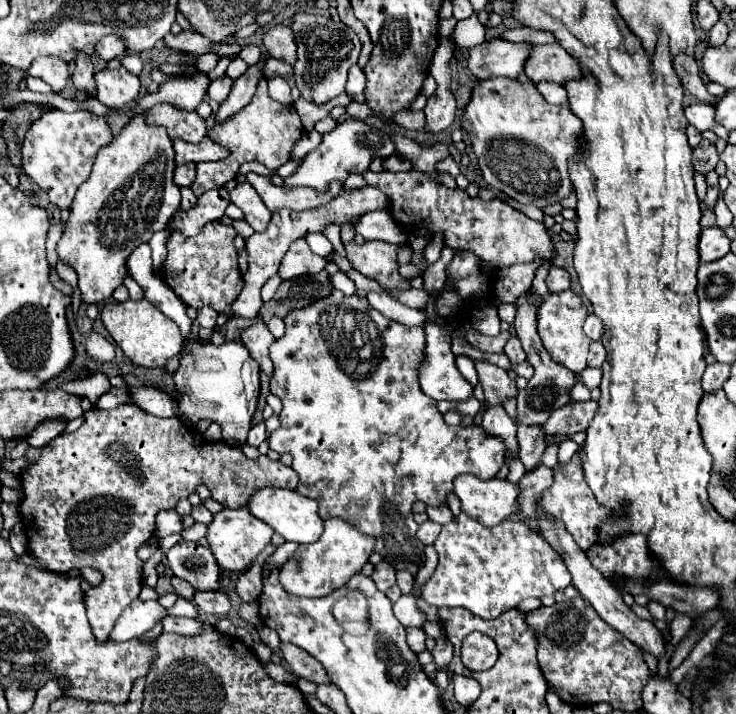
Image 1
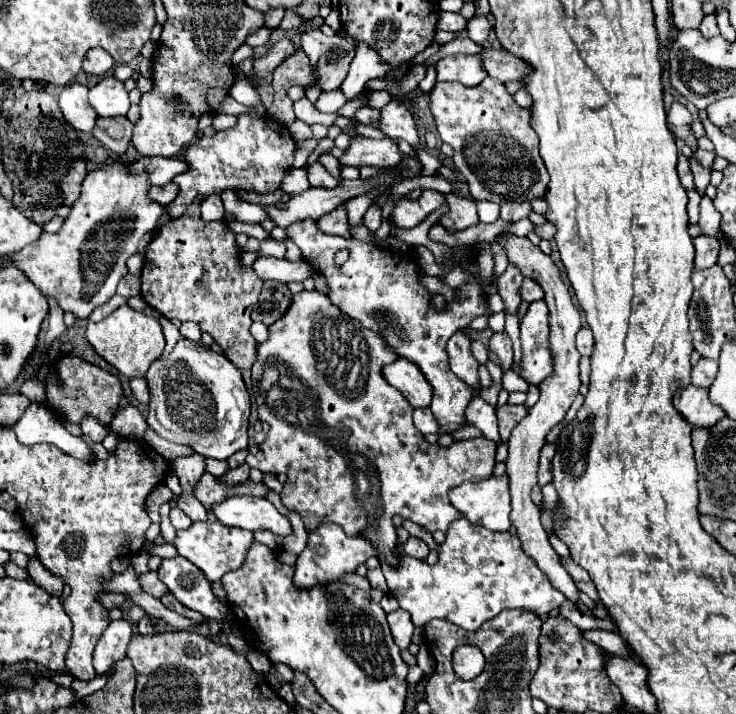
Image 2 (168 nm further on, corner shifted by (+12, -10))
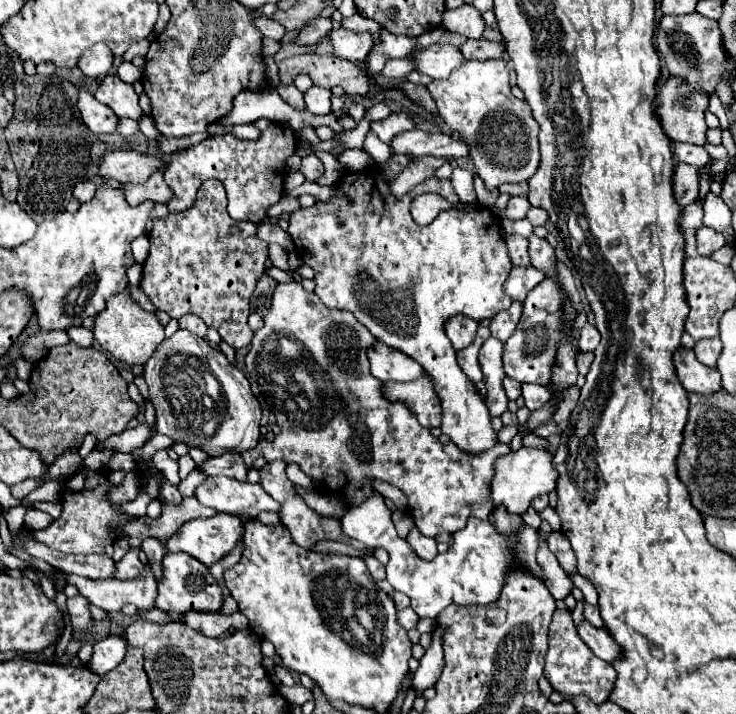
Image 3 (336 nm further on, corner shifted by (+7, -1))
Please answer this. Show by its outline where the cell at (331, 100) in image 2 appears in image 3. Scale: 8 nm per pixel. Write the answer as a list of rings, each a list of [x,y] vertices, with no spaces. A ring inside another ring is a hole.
[[[313,86],[305,92],[305,104],[307,110],[311,114],[329,114],[329,106],[331,106],[331,90],[329,88],[321,88],[321,86]]]

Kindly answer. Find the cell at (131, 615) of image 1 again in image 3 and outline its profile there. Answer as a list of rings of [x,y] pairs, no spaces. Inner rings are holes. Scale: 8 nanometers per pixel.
[[[109,634],[99,642],[95,642],[93,656],[89,660],[89,670],[95,672],[97,676],[103,676],[123,660],[125,652],[127,652],[127,640],[121,634]]]

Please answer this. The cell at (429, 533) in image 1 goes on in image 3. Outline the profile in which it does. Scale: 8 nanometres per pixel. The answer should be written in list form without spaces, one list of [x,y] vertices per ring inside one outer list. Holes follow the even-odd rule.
[[[413,528],[407,536],[413,552],[423,560],[433,560],[437,556],[437,542],[433,538],[427,538],[419,532],[419,528]]]

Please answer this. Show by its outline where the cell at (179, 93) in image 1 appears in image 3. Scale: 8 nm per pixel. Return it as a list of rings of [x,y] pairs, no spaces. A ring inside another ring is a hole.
[[[119,118],[117,122],[117,134],[123,136],[123,138],[131,138],[137,134],[137,122],[135,120],[129,120],[129,118]]]

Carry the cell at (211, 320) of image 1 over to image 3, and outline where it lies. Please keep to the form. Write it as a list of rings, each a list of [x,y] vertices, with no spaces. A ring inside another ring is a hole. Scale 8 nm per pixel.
[[[187,314],[187,316],[179,318],[179,326],[191,330],[193,334],[197,334],[197,336],[201,336],[201,338],[203,338],[205,332],[207,332],[207,324],[201,322],[201,318],[199,318],[197,314]]]

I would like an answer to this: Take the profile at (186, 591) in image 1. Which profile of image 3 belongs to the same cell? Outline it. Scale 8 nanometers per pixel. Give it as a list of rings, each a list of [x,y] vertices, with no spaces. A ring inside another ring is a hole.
[[[131,548],[129,554],[127,554],[121,562],[117,562],[115,578],[121,578],[121,580],[133,580],[133,578],[137,578],[137,576],[141,574],[143,568],[145,568],[145,566],[139,562],[139,558],[137,558],[137,550]]]

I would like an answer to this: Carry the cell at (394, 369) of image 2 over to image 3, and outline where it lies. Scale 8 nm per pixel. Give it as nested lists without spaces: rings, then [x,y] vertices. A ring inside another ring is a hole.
[[[377,342],[367,350],[367,354],[371,362],[371,374],[383,382],[411,382],[425,374],[421,364],[413,362],[413,358],[401,354],[399,350],[389,350],[389,346],[383,342]]]

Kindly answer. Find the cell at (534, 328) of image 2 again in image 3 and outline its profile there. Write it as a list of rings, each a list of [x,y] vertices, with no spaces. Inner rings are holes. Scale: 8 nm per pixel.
[[[541,282],[535,286],[523,302],[523,314],[515,334],[505,342],[503,368],[505,374],[517,382],[535,382],[549,384],[549,366],[553,364],[553,354],[557,352],[557,334],[561,332],[561,292],[555,282]]]

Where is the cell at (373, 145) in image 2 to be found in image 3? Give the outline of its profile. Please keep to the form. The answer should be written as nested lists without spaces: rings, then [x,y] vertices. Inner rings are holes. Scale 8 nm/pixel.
[[[409,130],[397,134],[389,148],[393,154],[405,154],[409,158],[421,158],[421,156],[449,156],[459,158],[467,156],[467,146],[461,140],[453,140],[449,134],[437,132],[427,134],[423,130]]]

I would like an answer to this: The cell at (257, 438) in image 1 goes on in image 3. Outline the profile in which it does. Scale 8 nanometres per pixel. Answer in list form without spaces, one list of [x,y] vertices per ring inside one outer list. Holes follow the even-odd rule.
[[[225,452],[221,456],[209,458],[203,464],[203,470],[209,476],[227,476],[227,478],[235,478],[239,482],[247,482],[247,464],[243,462],[239,452]]]

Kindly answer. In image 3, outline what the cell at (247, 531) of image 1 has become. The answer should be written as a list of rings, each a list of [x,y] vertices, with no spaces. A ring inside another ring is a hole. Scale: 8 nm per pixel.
[[[215,514],[211,518],[195,518],[195,520],[185,522],[167,540],[165,546],[169,552],[185,552],[185,554],[197,558],[199,562],[203,562],[205,566],[211,566],[217,560],[231,554],[237,546],[243,546],[243,534],[245,534],[245,526],[243,526],[241,518],[237,518],[233,514]]]

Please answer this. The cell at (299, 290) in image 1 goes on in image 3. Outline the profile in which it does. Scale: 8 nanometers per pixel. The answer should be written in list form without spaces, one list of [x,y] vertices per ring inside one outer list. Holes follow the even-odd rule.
[[[263,274],[263,278],[257,282],[257,288],[253,292],[253,298],[251,298],[251,312],[257,312],[261,316],[265,316],[271,308],[271,302],[273,302],[273,290],[277,288],[277,280],[271,278],[269,274]]]

